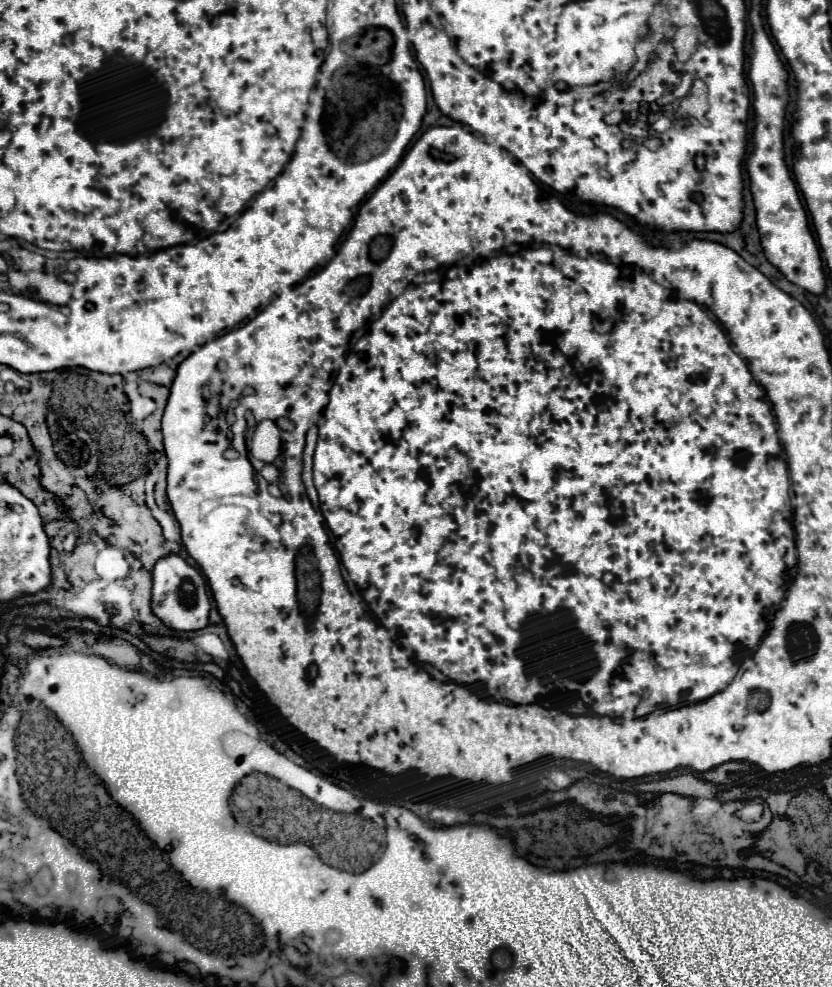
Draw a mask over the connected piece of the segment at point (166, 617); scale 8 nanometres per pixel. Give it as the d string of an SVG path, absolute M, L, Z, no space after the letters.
M168 554L156 562L152 576L154 576L152 610L166 626L170 626L174 630L190 632L190 630L200 630L208 624L210 600L206 594L206 580L202 578L198 568L190 566L178 554Z

